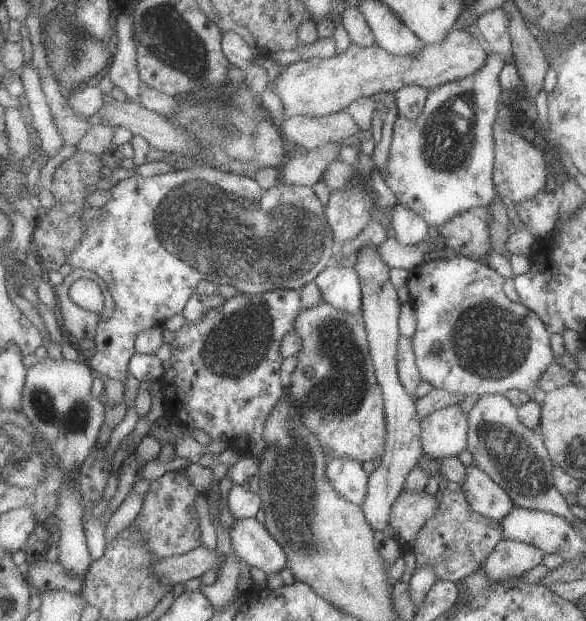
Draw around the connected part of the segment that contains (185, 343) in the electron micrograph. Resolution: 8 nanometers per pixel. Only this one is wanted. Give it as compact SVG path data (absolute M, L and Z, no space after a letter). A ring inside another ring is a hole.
M278 289L257 295L240 293L222 306L207 311L199 323L185 322L172 344L172 356L164 362L164 378L174 387L176 398L192 416L192 428L201 428L212 440L225 441L227 447L239 450L240 462L228 468L228 476L233 484L242 485L246 481L254 484L254 474L260 472L260 458L267 446L266 423L284 394L286 375L280 372L282 337L293 330L300 310L300 294L292 289Z

